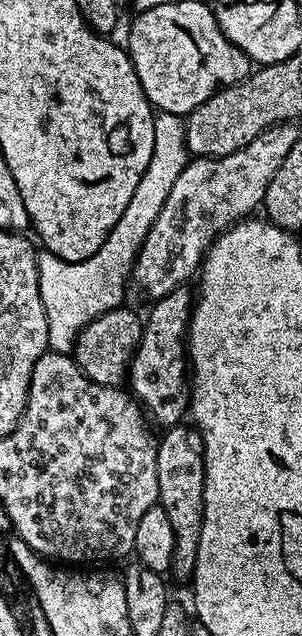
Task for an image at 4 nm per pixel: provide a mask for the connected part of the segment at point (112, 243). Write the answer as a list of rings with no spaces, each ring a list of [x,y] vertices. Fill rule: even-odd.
[[[161,111],[156,115],[154,153],[150,153],[150,165],[146,165],[146,173],[142,173],[142,181],[138,181],[138,189],[134,189],[134,197],[130,197],[126,213],[122,213],[118,225],[114,225],[110,237],[106,237],[102,249],[98,249],[94,257],[81,263],[67,263],[49,251],[39,252],[36,264],[40,274],[40,292],[42,305],[46,309],[48,345],[51,350],[71,352],[85,325],[125,302],[124,286],[129,286],[136,254],[144,244],[146,233],[150,225],[154,225],[166,197],[170,197],[170,189],[174,181],[178,181],[178,173],[182,173],[182,169],[190,161],[184,125],[185,120],[174,113]]]

